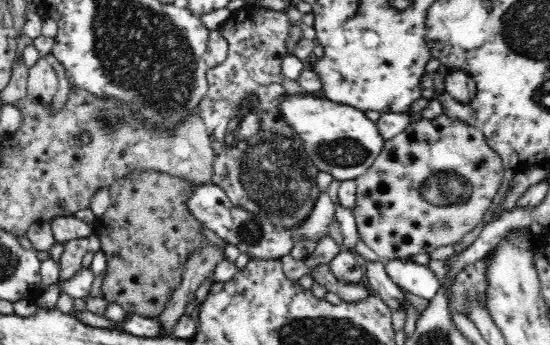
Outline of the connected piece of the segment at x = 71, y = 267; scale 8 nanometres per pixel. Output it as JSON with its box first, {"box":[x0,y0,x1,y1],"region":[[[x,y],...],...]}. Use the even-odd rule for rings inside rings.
{"box":[56,234,99,283],"region":[[[90,234],[86,237],[68,241],[65,243],[62,255],[59,261],[59,275],[56,283],[70,281],[78,271],[80,263],[86,253],[95,253],[99,251],[99,239],[96,234]]]}

